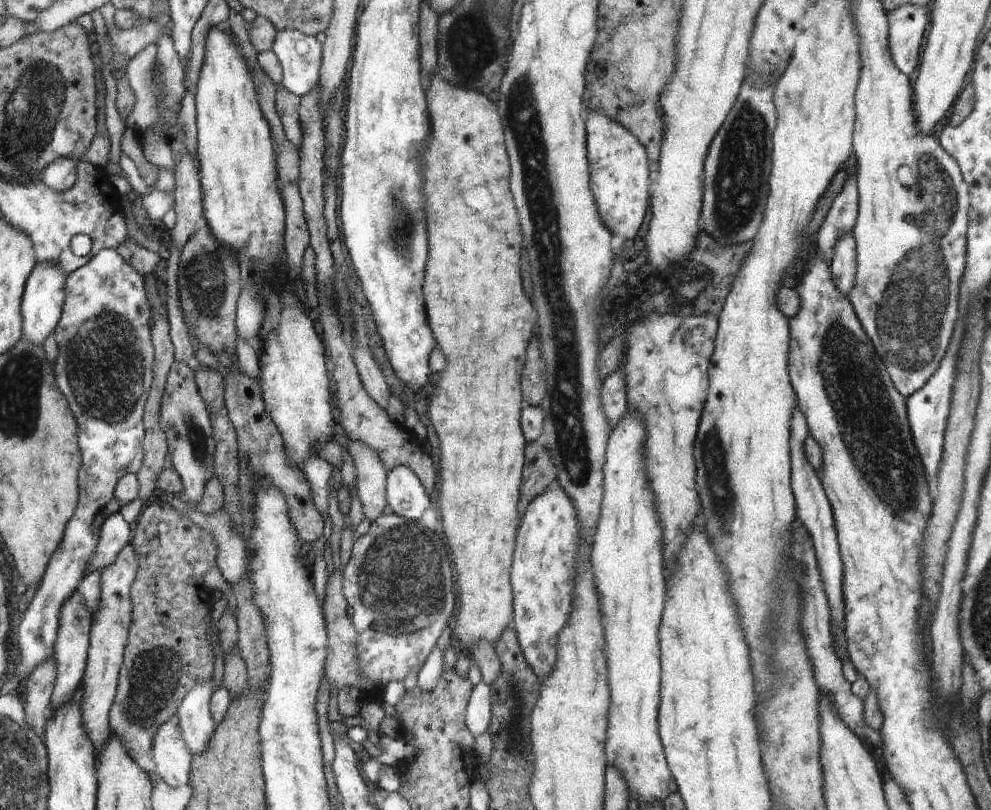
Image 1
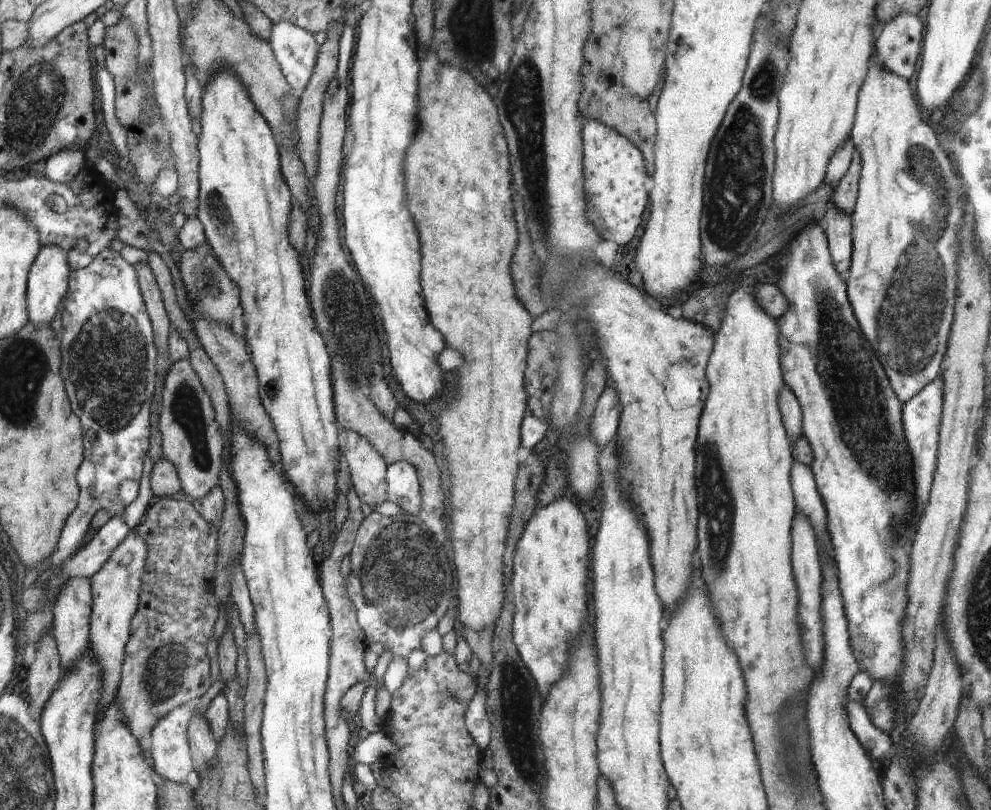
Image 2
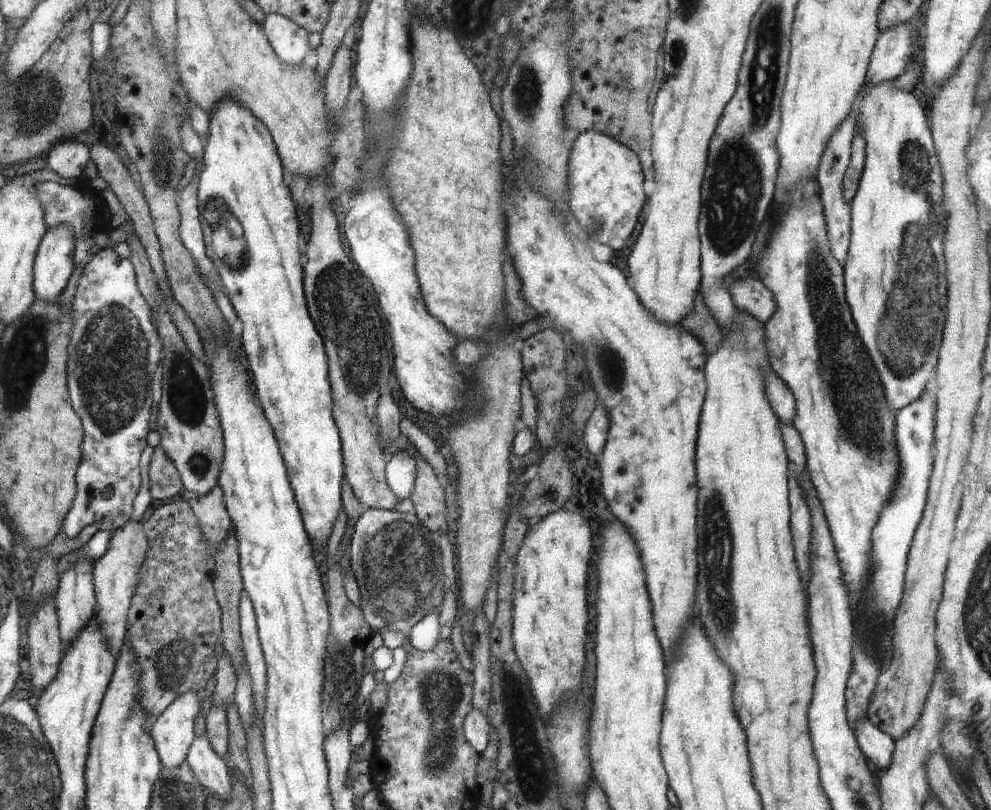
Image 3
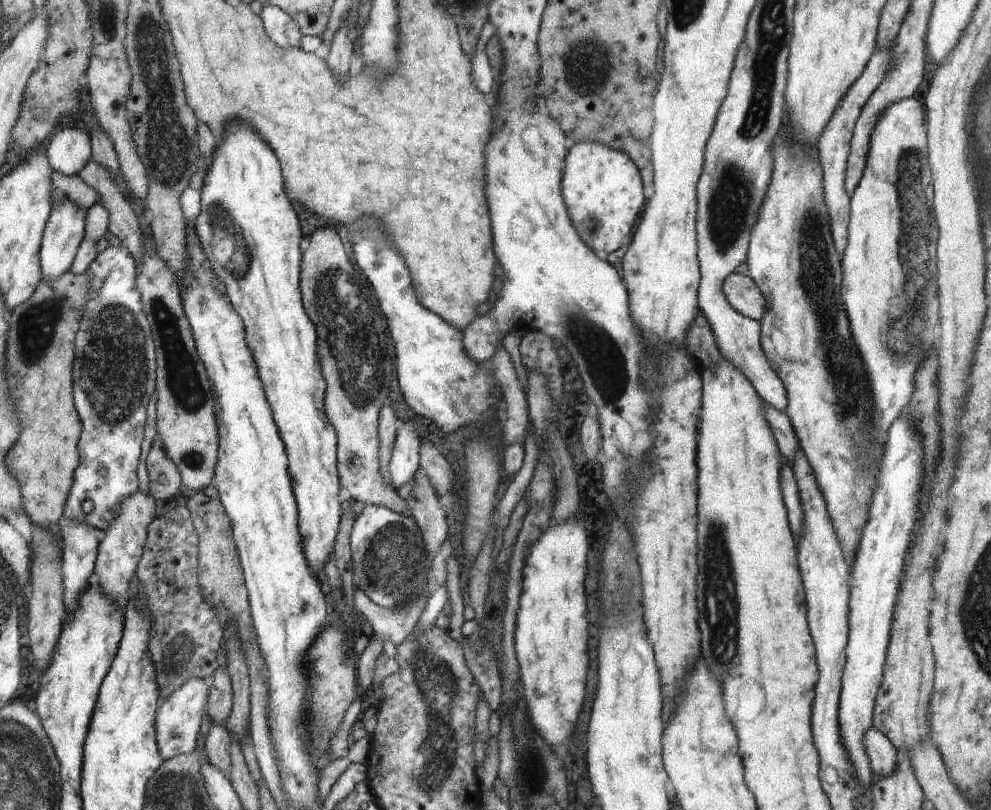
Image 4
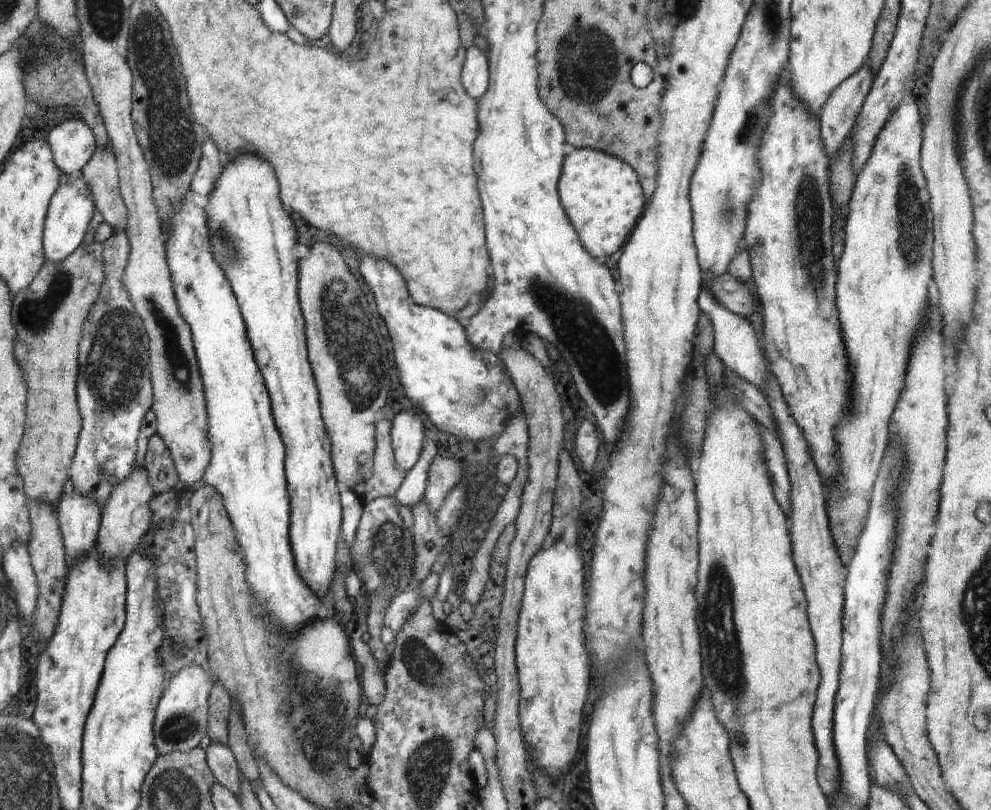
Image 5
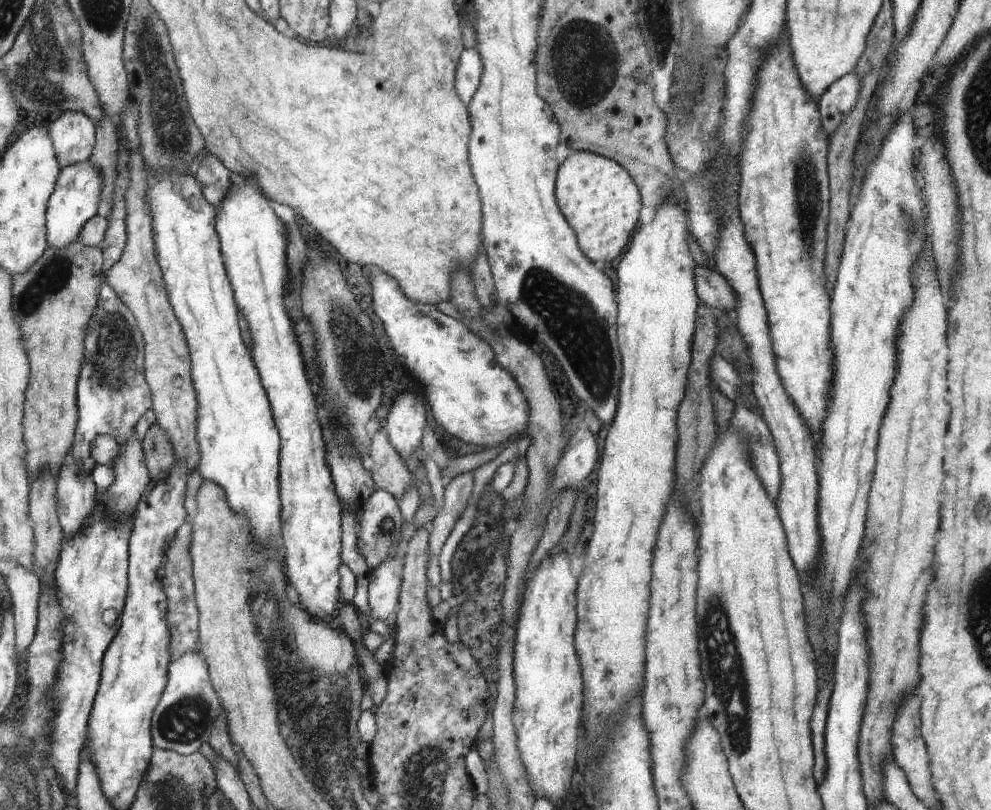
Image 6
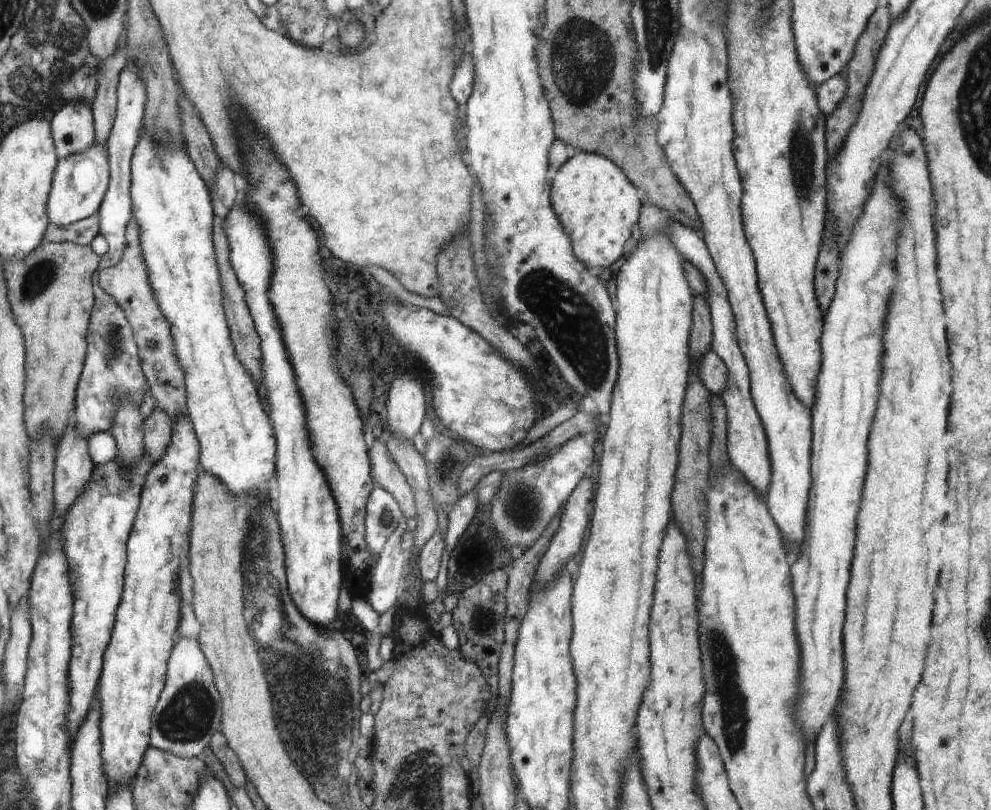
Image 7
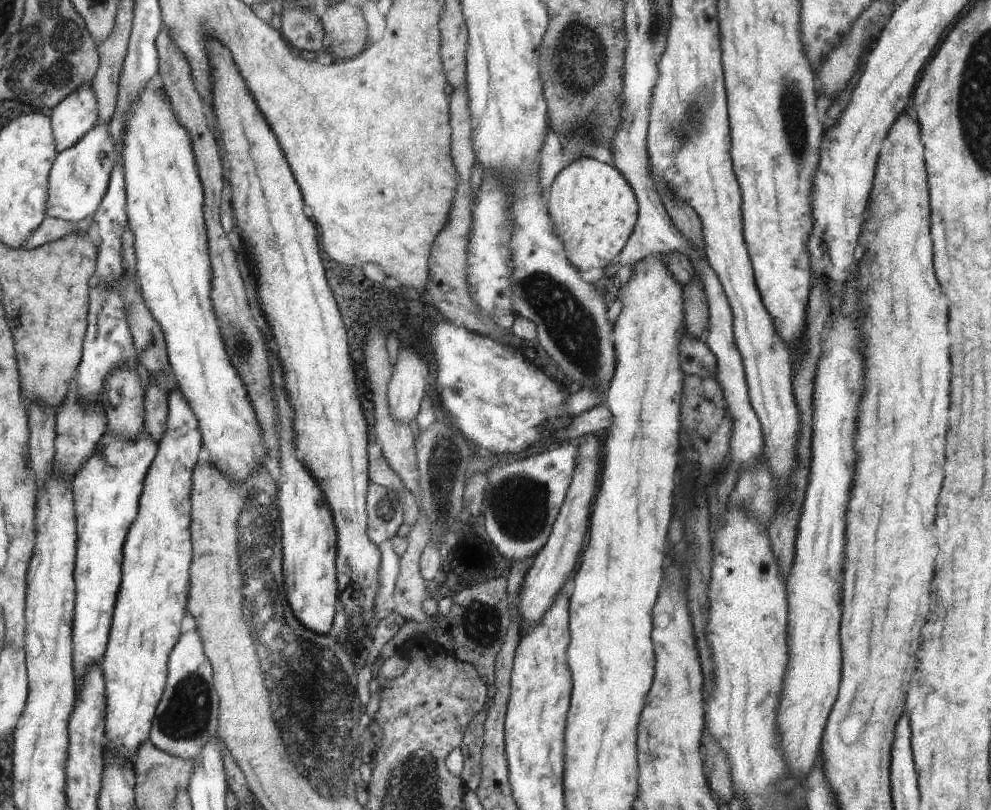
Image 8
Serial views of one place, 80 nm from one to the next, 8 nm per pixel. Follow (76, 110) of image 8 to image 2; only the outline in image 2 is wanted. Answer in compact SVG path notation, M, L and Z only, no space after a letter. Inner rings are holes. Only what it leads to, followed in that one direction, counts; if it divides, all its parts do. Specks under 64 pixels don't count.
M62 149L56 155L46 160L44 172L46 172L46 179L50 179L55 183L70 182L77 172L86 166L88 159L85 150L83 149Z

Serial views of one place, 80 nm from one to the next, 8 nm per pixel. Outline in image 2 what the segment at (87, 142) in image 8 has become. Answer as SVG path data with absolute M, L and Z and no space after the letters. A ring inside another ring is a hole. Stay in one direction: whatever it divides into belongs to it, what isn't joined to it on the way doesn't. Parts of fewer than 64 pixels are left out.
M56 245L41 247L29 272L28 307L30 323L43 327L58 312L69 288L69 256Z

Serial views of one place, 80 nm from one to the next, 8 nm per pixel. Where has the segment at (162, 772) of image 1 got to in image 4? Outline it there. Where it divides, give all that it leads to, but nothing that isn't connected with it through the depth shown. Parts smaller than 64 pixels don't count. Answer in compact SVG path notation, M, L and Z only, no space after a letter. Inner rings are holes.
M194 676L184 687L178 688L172 696L163 700L156 717L157 745L162 758L170 760L180 754L190 754L197 748L198 733L202 726L208 694L207 682Z

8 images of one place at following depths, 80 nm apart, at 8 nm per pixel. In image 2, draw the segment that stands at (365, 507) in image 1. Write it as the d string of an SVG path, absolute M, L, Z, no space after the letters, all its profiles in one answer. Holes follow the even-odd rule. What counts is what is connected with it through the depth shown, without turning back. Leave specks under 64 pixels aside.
M352 430L344 436L343 460L349 467L355 493L373 508L388 498L385 474L389 464L366 437Z

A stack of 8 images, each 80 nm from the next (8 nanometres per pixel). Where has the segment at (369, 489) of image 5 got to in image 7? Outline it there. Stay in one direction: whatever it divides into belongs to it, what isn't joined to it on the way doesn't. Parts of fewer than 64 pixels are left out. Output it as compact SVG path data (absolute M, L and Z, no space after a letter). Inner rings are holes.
M366 428L366 440L369 445L370 464L373 467L373 479L382 488L397 497L397 503L401 504L402 512L407 518L417 515L413 487L406 482L403 472L390 456L385 442L381 436L373 435Z

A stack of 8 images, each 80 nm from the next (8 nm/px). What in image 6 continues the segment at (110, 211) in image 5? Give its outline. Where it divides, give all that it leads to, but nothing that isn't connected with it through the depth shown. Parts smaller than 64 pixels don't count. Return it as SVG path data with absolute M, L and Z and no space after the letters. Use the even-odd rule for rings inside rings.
M103 112L102 120L95 128L96 142L95 148L90 156L90 164L98 168L105 180L104 195L100 203L100 210L97 215L102 218L110 216L112 208L112 194L114 194L114 184L116 184L116 152L118 152L118 142L116 128L112 126L112 120L108 114Z

